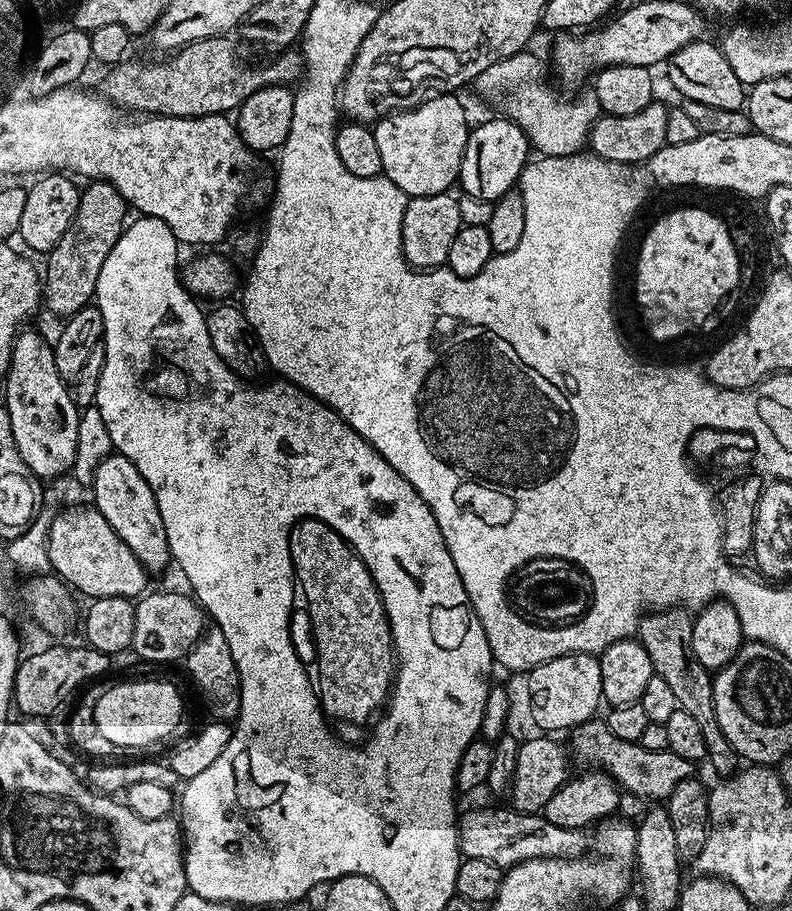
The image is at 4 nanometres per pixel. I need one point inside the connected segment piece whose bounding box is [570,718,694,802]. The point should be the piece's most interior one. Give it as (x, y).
(652, 775)

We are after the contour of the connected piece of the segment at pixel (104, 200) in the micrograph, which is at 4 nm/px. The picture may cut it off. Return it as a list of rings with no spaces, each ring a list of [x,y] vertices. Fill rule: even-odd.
[[[91,181],[80,193],[78,210],[62,234],[54,250],[47,253],[46,270],[42,276],[42,300],[45,309],[67,318],[87,307],[96,293],[102,265],[126,227],[126,201],[121,192],[108,181]]]

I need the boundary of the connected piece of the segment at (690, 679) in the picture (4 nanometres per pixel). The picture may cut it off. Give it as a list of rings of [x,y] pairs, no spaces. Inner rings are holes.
[[[683,607],[656,610],[648,615],[641,619],[638,639],[640,645],[646,650],[646,654],[650,654],[653,673],[670,685],[674,698],[678,698],[678,708],[686,710],[686,714],[696,719],[698,727],[702,729],[702,739],[706,741],[707,763],[712,763],[713,770],[718,774],[717,777],[727,778],[733,775],[738,757],[733,752],[730,742],[726,742],[726,734],[722,734],[718,726],[718,714],[714,714],[713,673],[704,668],[702,662],[698,662],[698,658],[694,658],[693,617]]]

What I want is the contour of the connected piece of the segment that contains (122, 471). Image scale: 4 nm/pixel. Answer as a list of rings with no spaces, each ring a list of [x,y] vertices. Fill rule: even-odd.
[[[119,454],[107,456],[92,479],[90,496],[102,518],[106,518],[110,526],[114,526],[114,534],[118,534],[118,538],[122,538],[122,542],[126,542],[126,546],[134,550],[134,558],[142,562],[145,572],[155,574],[167,564],[173,563],[172,551],[166,538],[166,526],[162,522],[154,490],[150,490],[146,478],[138,474],[138,466],[134,466],[130,458]]]

